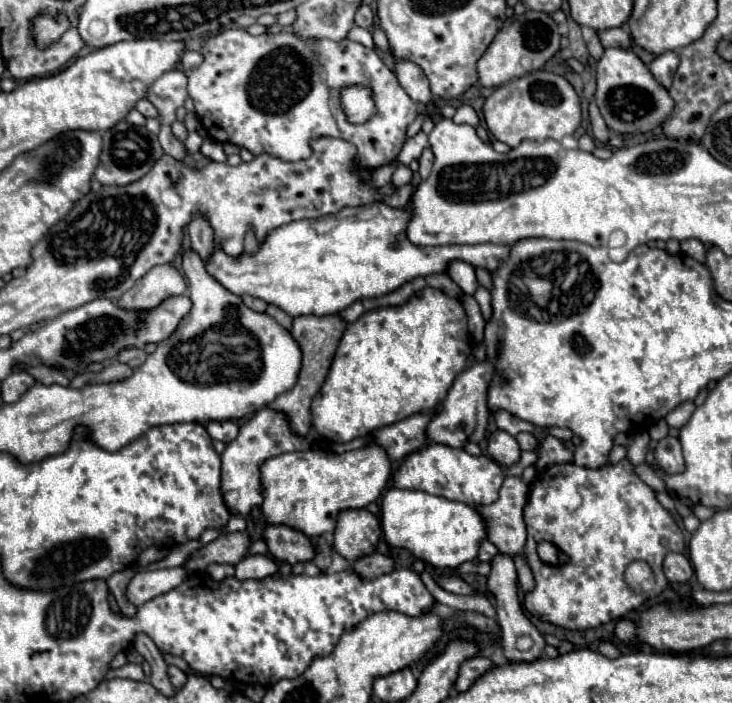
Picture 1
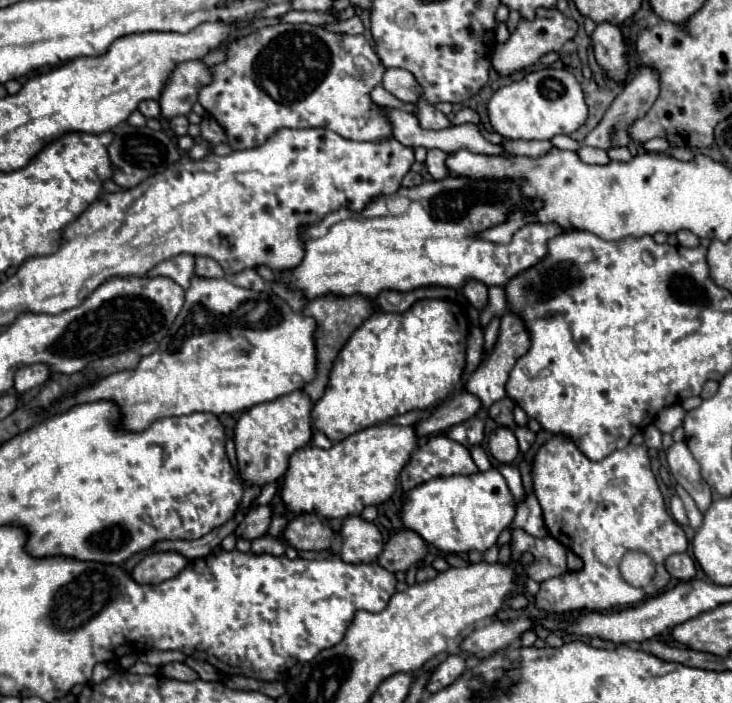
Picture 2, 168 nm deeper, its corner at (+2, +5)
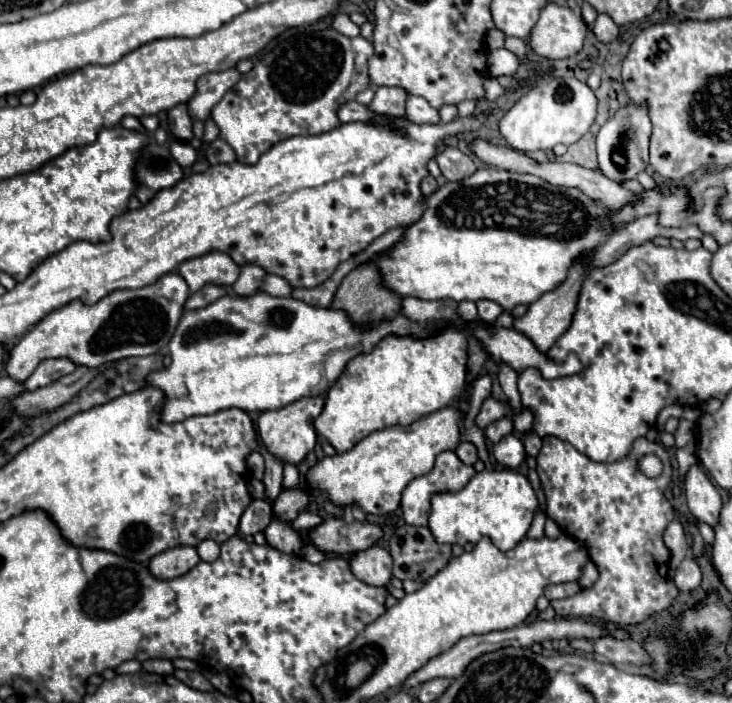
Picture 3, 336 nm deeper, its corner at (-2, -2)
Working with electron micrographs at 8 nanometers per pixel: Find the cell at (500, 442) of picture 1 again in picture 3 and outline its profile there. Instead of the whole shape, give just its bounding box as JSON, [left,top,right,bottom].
[494,434,526,468]

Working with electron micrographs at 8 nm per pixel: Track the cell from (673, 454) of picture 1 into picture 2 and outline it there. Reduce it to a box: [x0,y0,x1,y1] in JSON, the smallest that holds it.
[666,443,712,513]

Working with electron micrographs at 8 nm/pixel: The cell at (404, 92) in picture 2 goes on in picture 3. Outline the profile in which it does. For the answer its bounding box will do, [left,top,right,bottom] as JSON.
[370,86,406,116]

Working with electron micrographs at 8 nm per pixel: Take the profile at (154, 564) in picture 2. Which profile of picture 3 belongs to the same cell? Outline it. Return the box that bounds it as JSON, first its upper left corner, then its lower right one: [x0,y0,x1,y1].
[148,546,200,580]

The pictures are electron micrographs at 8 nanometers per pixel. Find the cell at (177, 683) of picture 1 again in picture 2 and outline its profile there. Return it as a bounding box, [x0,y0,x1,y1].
[162,663,198,681]

